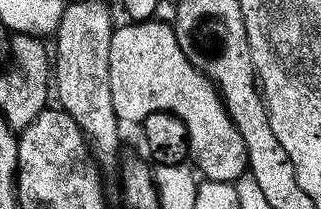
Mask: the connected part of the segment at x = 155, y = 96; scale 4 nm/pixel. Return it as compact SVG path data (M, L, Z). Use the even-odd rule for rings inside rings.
M154 18L142 20L145 20L142 24L125 24L122 28L120 25L113 29L110 44L110 84L112 105L118 120L140 122L147 118L147 114L156 112L175 114L181 119L183 126L187 126L189 160L192 167L206 180L233 184L241 176L246 175L249 166L247 150L243 146L243 138L239 138L239 130L235 130L231 118L225 112L225 104L217 92L217 87L198 68L194 68L183 54L177 36L173 33L172 23Z

